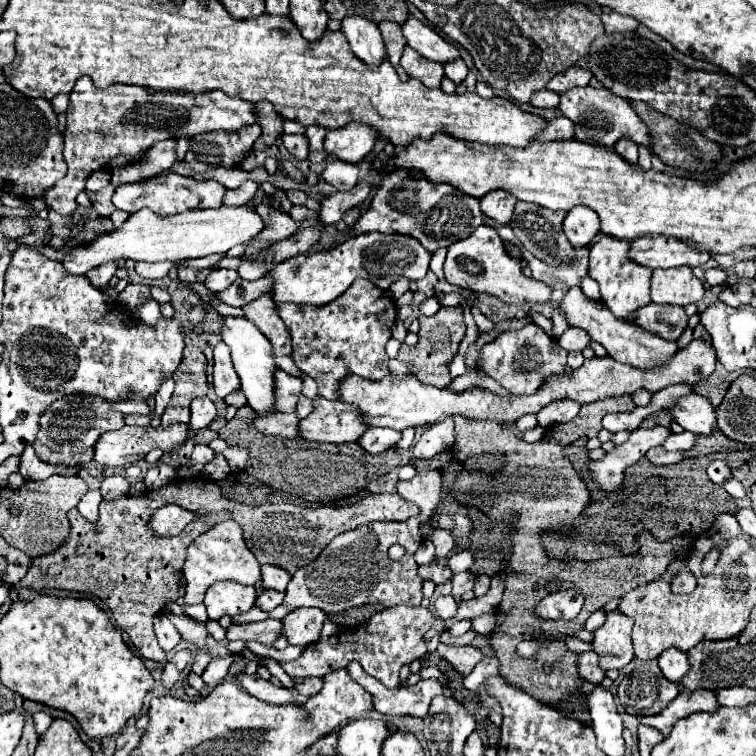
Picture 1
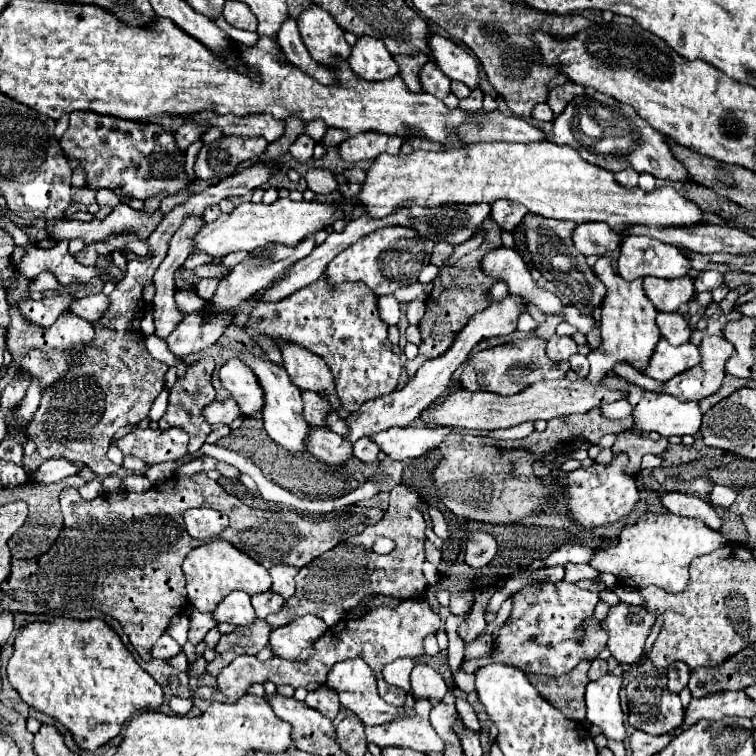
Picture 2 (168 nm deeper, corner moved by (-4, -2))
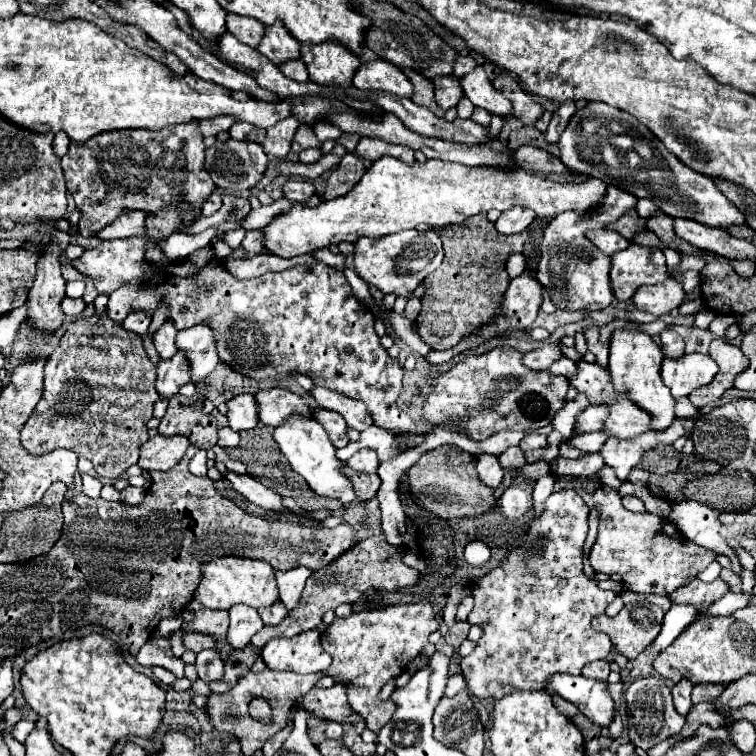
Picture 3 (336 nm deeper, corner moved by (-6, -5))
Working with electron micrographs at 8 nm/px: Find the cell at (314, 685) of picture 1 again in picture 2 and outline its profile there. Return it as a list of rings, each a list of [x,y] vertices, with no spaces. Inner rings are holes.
[[[322,685],[322,687],[316,689],[316,691],[310,691],[304,703],[306,703],[308,707],[320,711],[320,713],[326,715],[328,719],[334,719],[334,717],[338,715],[338,711],[340,711],[340,701],[336,701],[332,689],[328,689],[326,685]]]

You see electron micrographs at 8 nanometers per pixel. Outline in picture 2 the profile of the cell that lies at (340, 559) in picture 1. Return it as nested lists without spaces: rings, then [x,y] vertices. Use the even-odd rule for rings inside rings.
[[[396,485],[390,491],[390,505],[384,517],[376,523],[366,527],[362,533],[344,539],[336,549],[320,555],[308,567],[300,569],[296,575],[296,593],[284,603],[282,611],[276,615],[268,615],[266,623],[276,629],[284,627],[306,613],[320,617],[328,627],[336,625],[342,619],[342,613],[356,607],[368,595],[392,595],[400,599],[412,599],[426,589],[426,579],[422,573],[424,559],[424,515],[416,509],[420,503],[418,495],[404,485]],[[376,537],[390,537],[396,547],[388,555],[376,555],[372,551],[372,543]]]

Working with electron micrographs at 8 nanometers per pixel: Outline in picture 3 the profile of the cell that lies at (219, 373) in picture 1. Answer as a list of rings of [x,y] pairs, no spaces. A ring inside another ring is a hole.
[[[282,388],[260,390],[254,394],[254,398],[258,400],[258,418],[266,426],[278,426],[290,412],[310,416],[310,408],[304,404],[304,400]]]

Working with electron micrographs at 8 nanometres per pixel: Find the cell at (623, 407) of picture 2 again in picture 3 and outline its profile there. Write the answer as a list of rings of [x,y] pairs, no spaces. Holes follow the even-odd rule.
[[[596,404],[588,406],[576,418],[578,432],[598,432],[598,428],[602,428],[602,424],[606,422],[606,412],[610,412],[610,408],[606,406],[596,406]]]

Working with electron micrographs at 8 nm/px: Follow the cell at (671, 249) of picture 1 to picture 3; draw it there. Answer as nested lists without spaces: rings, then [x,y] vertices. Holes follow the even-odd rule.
[[[632,242],[626,250],[616,252],[610,258],[610,280],[618,302],[628,302],[644,284],[660,284],[668,278],[664,252],[656,246]]]

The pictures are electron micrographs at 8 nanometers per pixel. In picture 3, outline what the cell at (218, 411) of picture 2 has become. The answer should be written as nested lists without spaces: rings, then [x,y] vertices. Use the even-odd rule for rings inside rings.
[[[238,394],[228,402],[228,424],[236,432],[250,430],[258,424],[258,410],[252,394]]]

